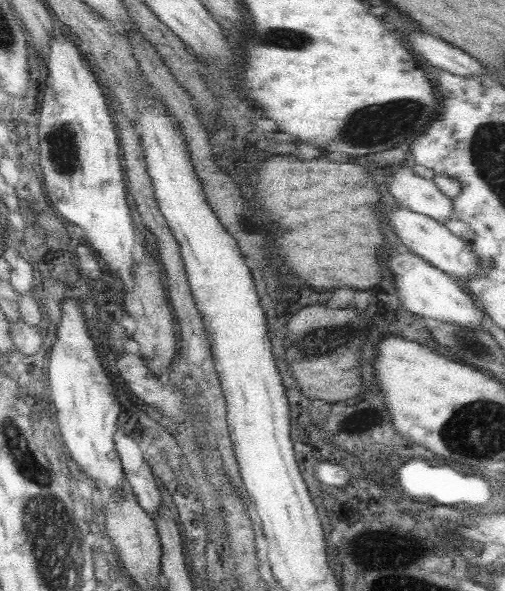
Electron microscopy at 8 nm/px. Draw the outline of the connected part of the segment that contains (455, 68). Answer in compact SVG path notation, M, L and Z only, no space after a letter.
M409 32L407 40L409 40L409 48L415 54L419 54L425 62L429 62L433 69L443 70L461 78L483 76L481 63L475 58L471 58L469 54L456 46L433 40L431 36L427 36L427 32L425 34Z

